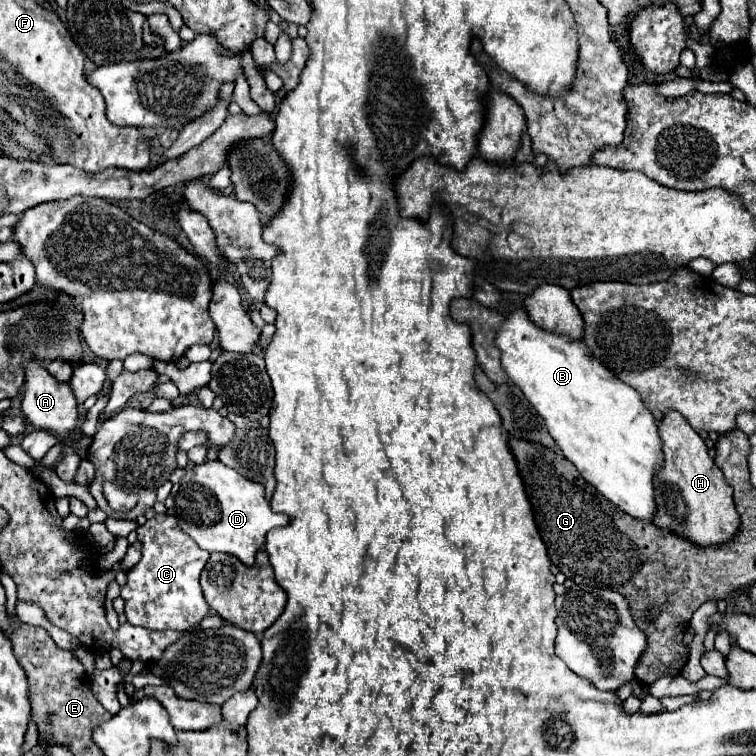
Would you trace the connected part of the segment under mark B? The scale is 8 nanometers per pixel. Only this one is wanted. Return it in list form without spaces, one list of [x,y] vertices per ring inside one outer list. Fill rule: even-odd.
[[[509,307],[505,323],[495,337],[495,345],[501,351],[503,371],[533,405],[537,415],[547,425],[549,435],[553,437],[565,459],[569,459],[577,467],[581,477],[621,511],[637,519],[653,519],[653,475],[661,469],[663,455],[657,423],[651,411],[641,403],[639,393],[617,379],[599,359],[593,359],[593,355],[589,355],[589,349],[585,349],[583,339],[571,341],[561,333],[549,333],[537,327],[527,317],[527,311],[523,307]]]

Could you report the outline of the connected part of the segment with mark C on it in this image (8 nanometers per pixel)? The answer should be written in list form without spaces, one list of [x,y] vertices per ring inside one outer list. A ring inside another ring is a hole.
[[[169,513],[155,515],[145,525],[137,527],[137,539],[141,541],[141,561],[127,571],[127,583],[121,587],[127,621],[153,631],[195,629],[211,611],[199,585],[199,575],[209,553],[193,543]]]

